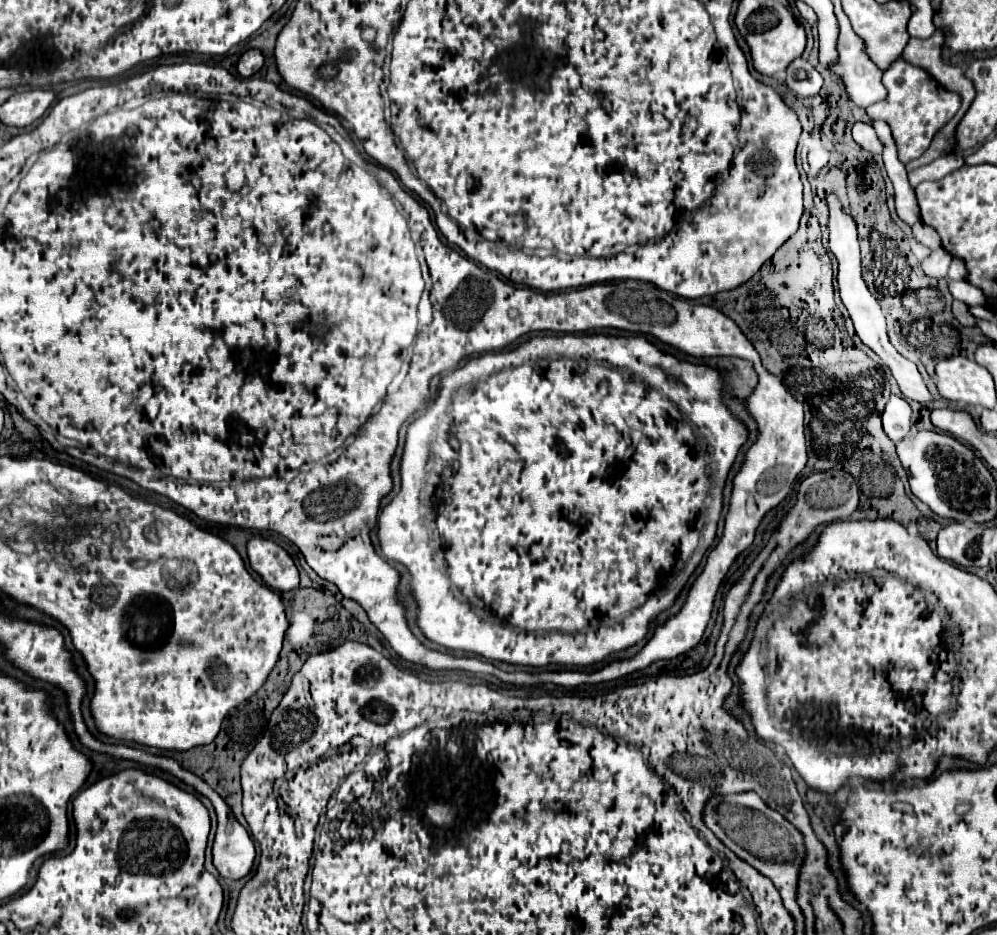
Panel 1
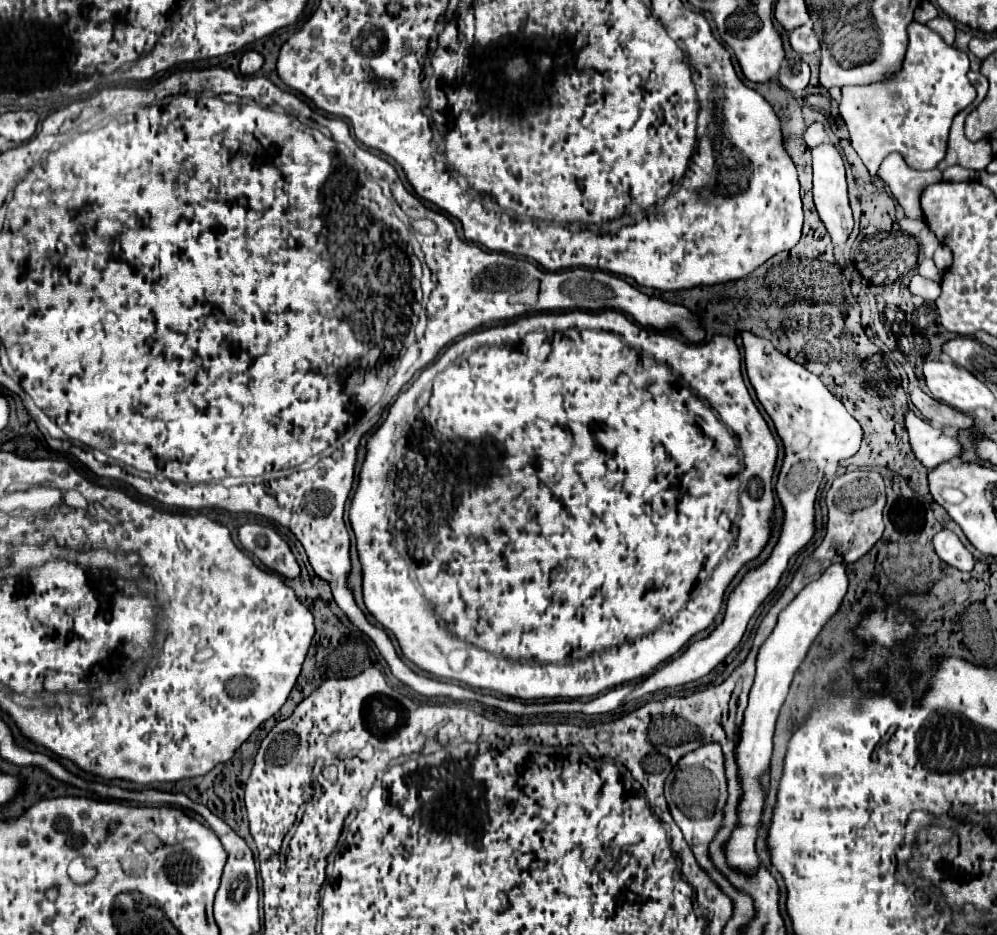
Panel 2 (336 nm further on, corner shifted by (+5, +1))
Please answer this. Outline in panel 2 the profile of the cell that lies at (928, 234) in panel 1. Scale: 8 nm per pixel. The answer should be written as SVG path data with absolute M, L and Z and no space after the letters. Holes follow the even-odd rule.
M889 154L879 168L879 178L891 188L895 200L899 202L899 206L905 210L907 216L923 218L919 196L923 188L943 180L943 174L941 170L929 170L929 172L913 170L905 164L905 160L899 154Z

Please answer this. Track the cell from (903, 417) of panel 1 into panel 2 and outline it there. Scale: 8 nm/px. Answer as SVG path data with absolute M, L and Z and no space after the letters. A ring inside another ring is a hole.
M907 412L907 432L917 460L927 468L937 468L947 460L959 458L963 452L957 438L945 436L939 428L933 428L915 412Z

